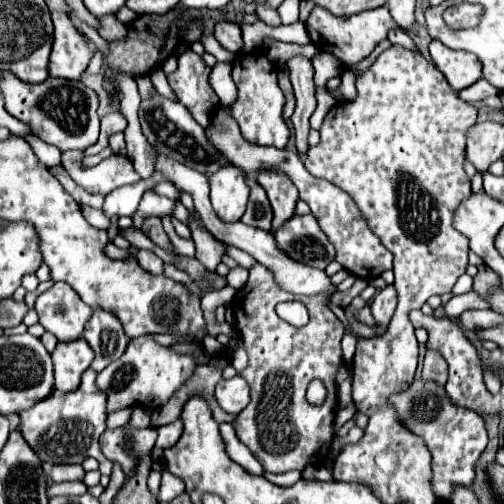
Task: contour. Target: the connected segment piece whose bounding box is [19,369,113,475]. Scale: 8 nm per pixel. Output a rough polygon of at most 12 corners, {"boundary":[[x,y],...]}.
{"boundary":[[93,369],[71,393],[21,411],[25,441],[51,463],[99,461],[107,397]]}

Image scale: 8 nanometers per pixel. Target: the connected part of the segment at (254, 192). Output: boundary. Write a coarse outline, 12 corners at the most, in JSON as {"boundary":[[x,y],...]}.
{"boundary":[[255,179],[241,221],[269,231],[273,213],[269,199]]}

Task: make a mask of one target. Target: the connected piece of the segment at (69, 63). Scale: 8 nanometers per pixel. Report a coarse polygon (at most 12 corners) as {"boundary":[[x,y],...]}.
{"boundary":[[65,11],[53,13],[49,75],[79,79],[95,49]]}

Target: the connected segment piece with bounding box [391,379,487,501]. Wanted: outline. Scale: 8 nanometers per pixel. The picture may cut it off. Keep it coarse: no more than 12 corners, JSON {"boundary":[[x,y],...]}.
{"boundary":[[415,379],[393,395],[399,421],[433,455],[445,501],[471,485],[485,421],[445,389]]}

